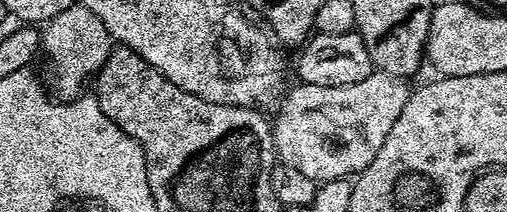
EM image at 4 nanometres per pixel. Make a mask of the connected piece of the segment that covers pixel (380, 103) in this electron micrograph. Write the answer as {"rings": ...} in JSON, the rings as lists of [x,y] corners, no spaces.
{"rings":[[[373,71],[361,83],[349,83],[345,87],[317,87],[295,83],[278,98],[279,110],[273,116],[273,132],[275,135],[275,152],[278,160],[289,167],[297,167],[301,175],[310,181],[322,183],[338,177],[350,178],[362,173],[369,163],[381,151],[381,143],[385,143],[385,135],[397,123],[397,115],[401,115],[401,107],[405,107],[409,96],[408,82],[402,77],[394,77],[388,73]]]}

